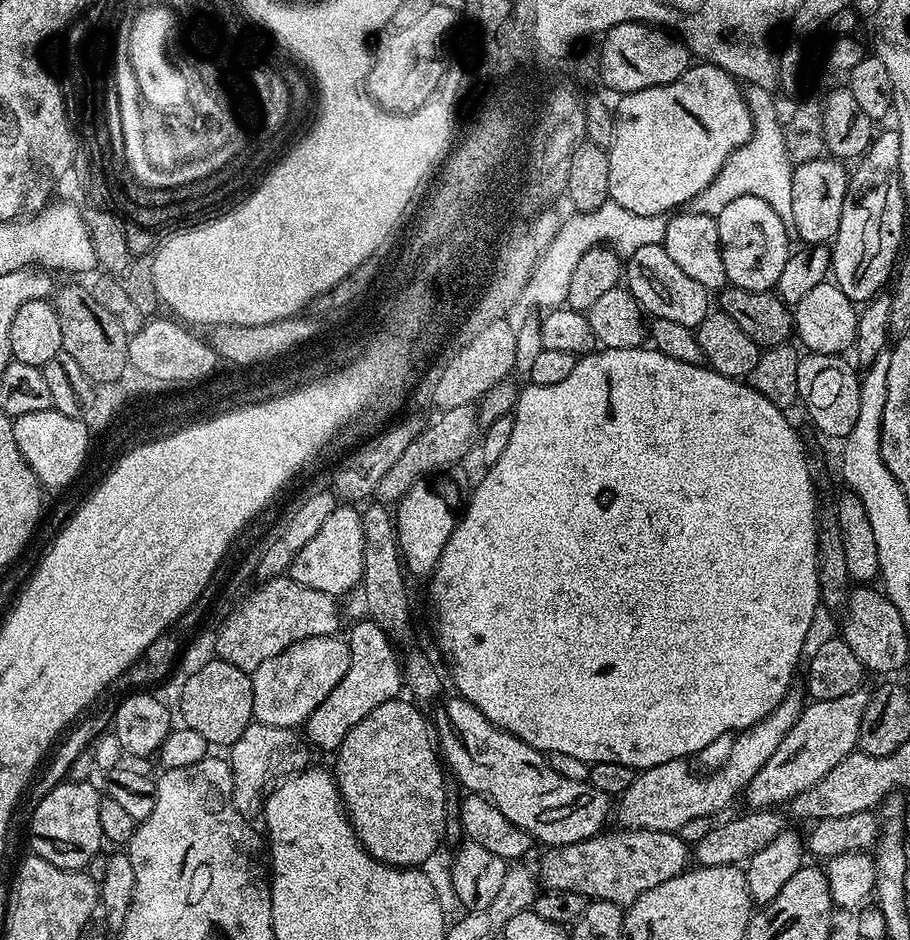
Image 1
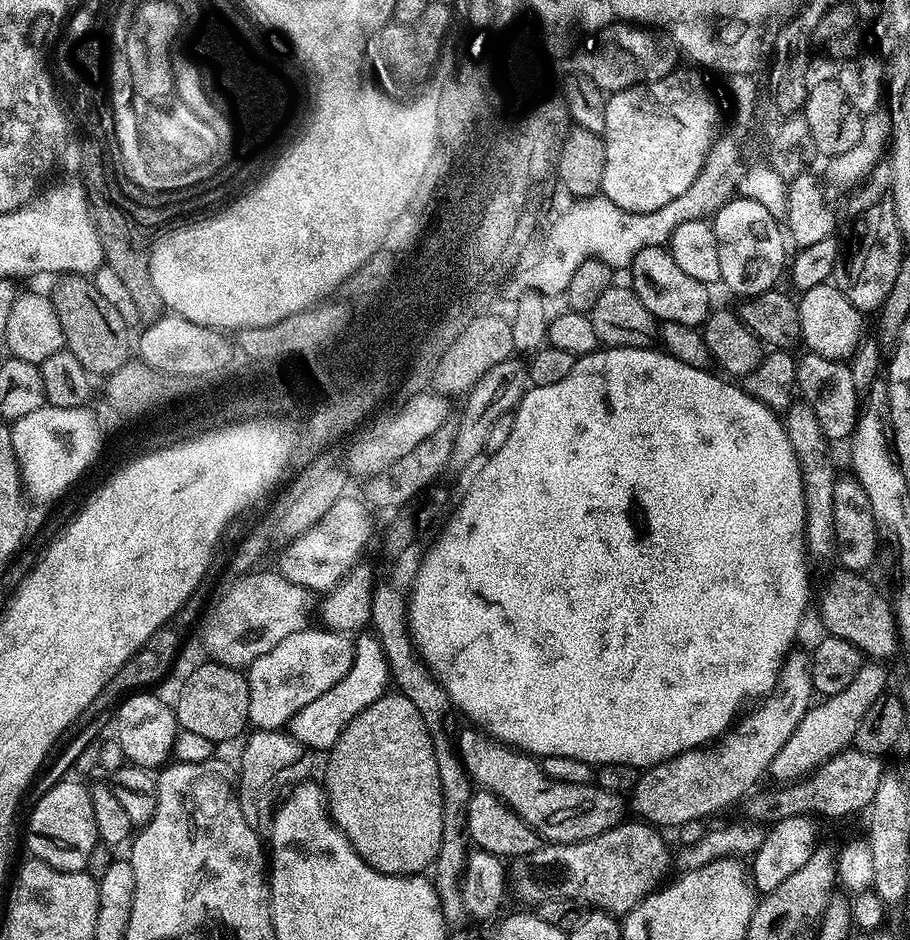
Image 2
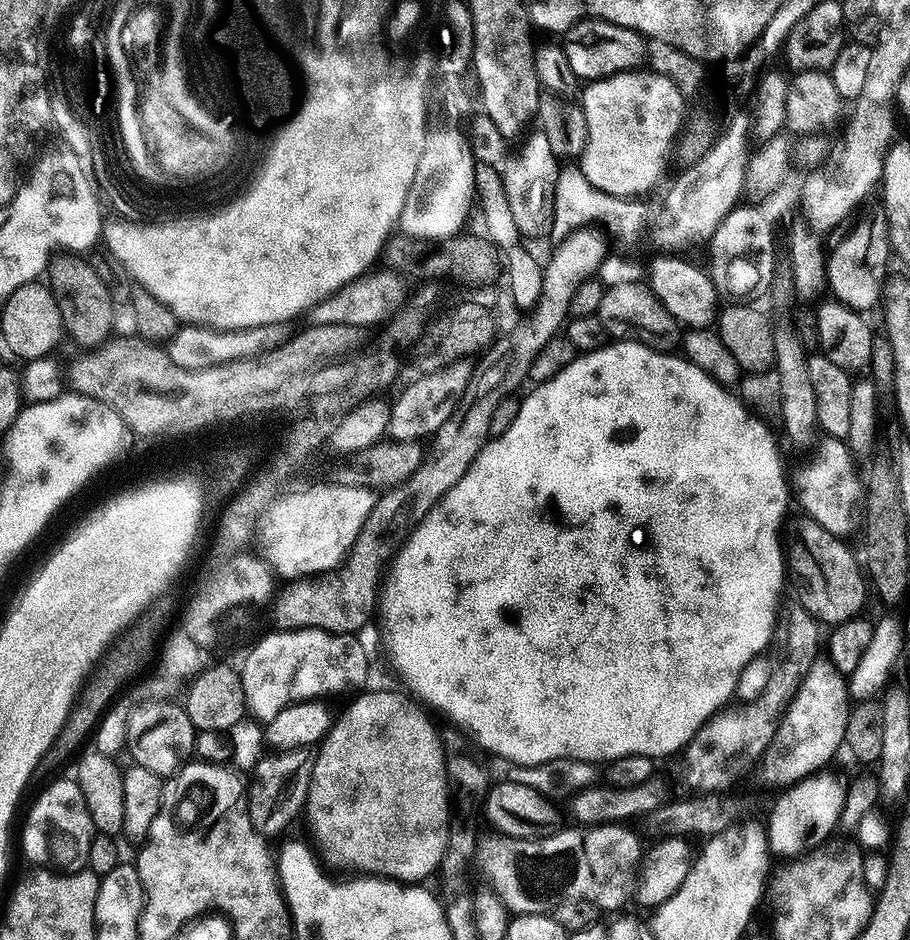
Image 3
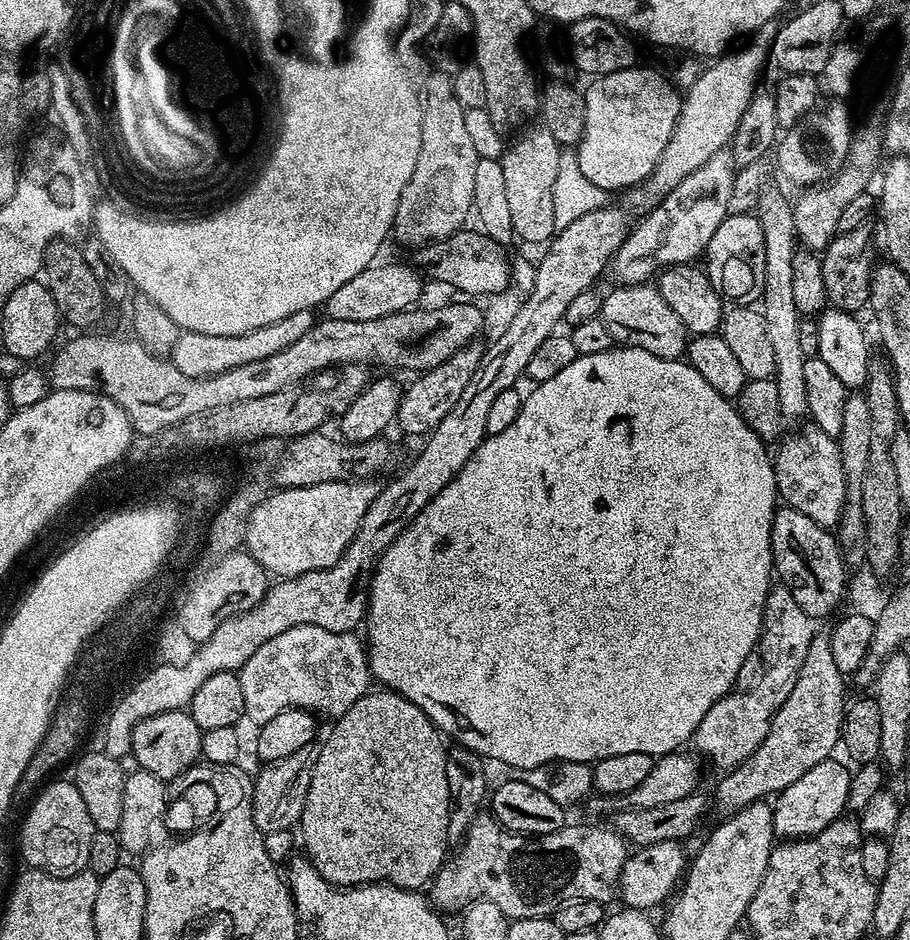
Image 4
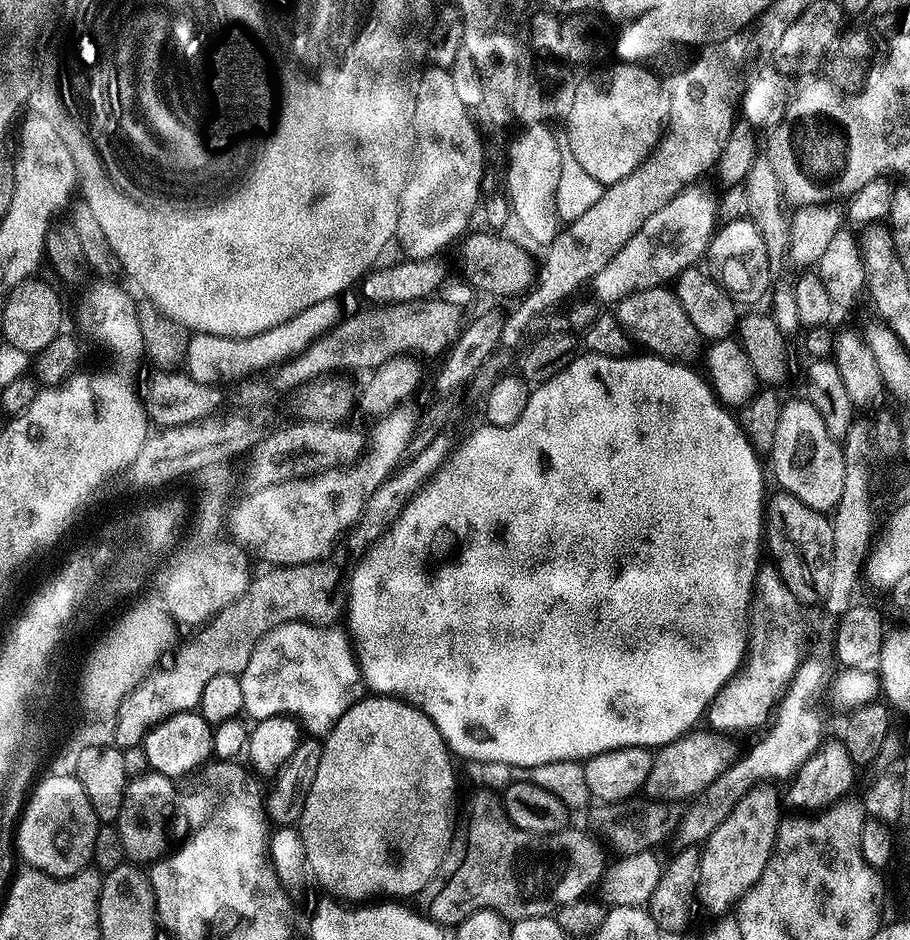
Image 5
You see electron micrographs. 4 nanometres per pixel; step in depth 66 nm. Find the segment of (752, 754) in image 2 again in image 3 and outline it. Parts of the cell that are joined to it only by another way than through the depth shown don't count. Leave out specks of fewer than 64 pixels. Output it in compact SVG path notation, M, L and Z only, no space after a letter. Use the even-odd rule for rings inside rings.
M799 606L787 616L779 627L778 634L784 637L778 650L775 667L768 676L768 682L752 704L742 710L724 708L696 732L685 749L682 758L682 780L698 794L720 794L727 791L752 766L763 757L772 744L779 728L779 722L796 696L810 666L817 663L819 623Z

